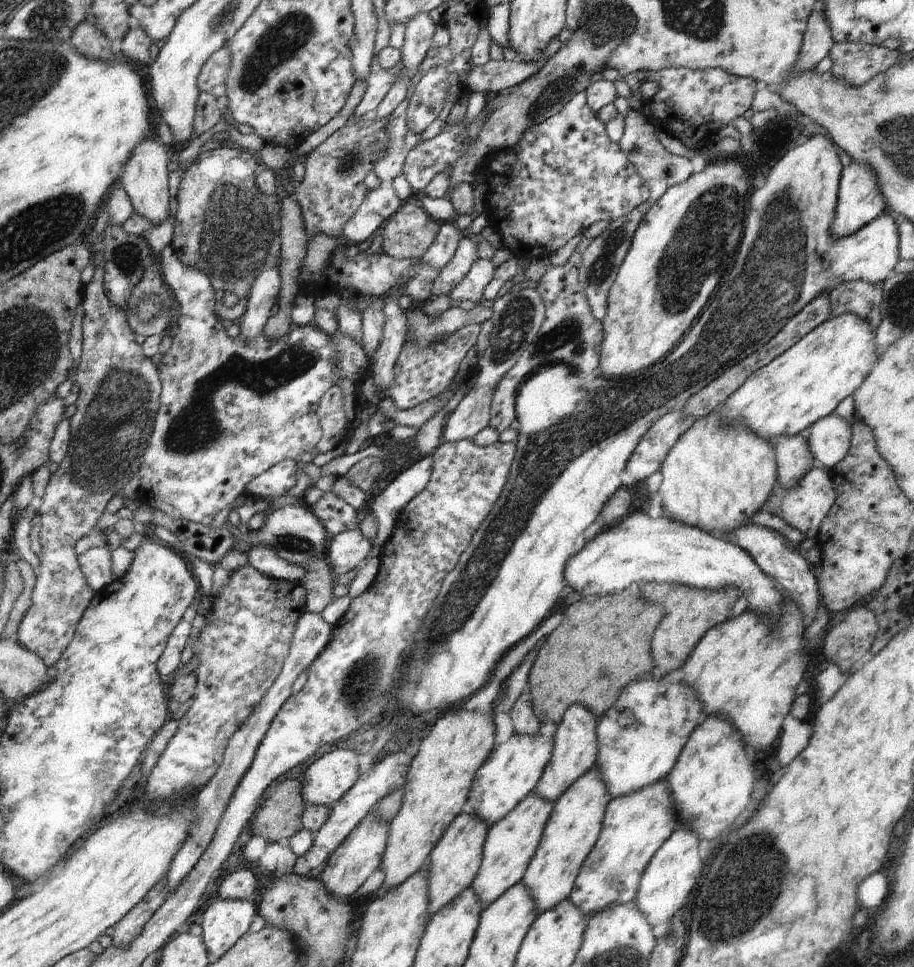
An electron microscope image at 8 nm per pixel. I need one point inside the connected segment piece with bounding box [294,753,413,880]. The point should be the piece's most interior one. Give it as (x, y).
(385, 777)

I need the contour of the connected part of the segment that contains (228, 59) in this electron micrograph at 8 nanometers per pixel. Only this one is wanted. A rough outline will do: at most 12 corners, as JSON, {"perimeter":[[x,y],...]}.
{"perimeter":[[229,49],[205,63],[201,93],[226,96],[232,67]]}

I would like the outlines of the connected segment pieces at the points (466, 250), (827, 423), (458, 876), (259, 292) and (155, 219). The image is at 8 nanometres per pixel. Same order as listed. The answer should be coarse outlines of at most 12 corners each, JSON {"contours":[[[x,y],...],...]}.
{"contours":[[[463,237],[453,260],[432,282],[432,296],[449,295],[480,258]],[[833,413],[804,434],[827,471],[847,452],[850,424]],[[468,808],[433,849],[430,912],[472,886],[490,827]],[[280,267],[253,283],[241,318],[241,337],[264,332],[282,289]],[[144,140],[122,187],[153,226],[174,213],[168,146]]]}

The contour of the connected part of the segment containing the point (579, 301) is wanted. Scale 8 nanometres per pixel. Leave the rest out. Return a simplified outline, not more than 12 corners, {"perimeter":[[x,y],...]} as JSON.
{"perimeter":[[549,267],[536,289],[546,319],[496,388],[490,426],[517,418],[524,378],[562,362],[599,365],[604,324],[579,269]]}

